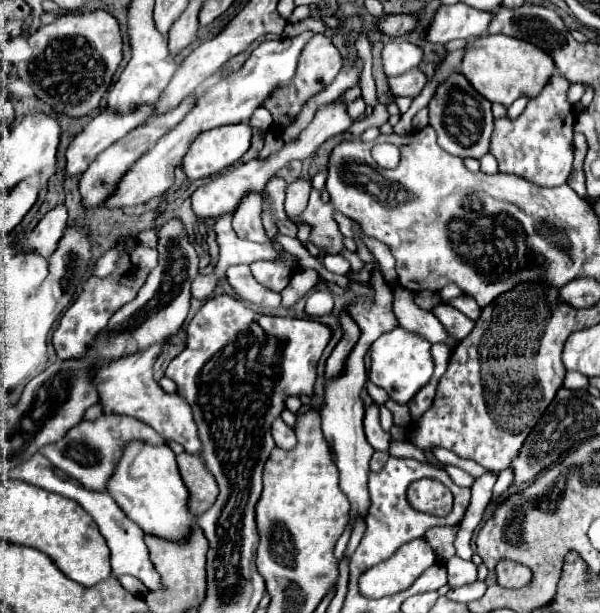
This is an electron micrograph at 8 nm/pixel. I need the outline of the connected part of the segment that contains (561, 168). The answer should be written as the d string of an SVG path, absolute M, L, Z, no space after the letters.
M555 74L547 90L539 98L529 100L525 112L517 120L499 118L491 136L491 154L499 162L499 172L515 174L537 186L559 186L567 182L573 166L573 106L567 102L569 80Z

